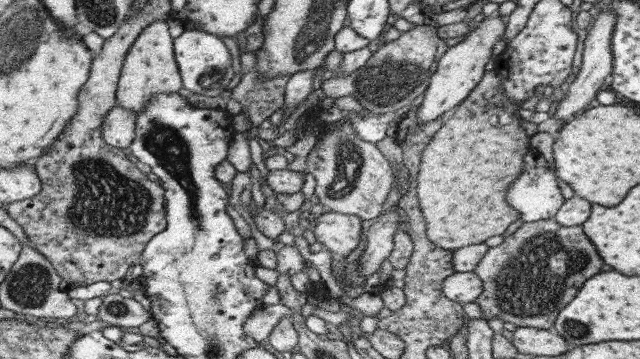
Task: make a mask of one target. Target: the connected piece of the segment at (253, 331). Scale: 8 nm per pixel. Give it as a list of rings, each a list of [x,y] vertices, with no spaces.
[[[265,305],[253,312],[243,324],[244,332],[258,343],[270,336],[272,329],[282,317],[290,317],[291,308],[281,305]]]

